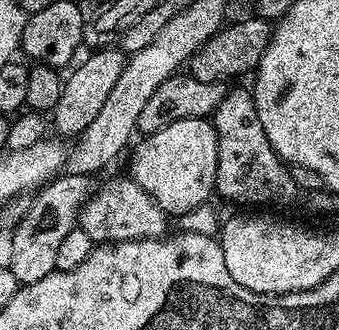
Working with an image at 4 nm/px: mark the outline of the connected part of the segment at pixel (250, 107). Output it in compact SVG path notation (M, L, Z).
M248 86L226 90L223 101L214 109L211 122L217 134L217 168L215 169L216 194L222 195L229 203L246 203L249 209L269 209L272 203L293 203L303 195L300 187L295 185L289 167L277 150L267 141L259 113L255 109L253 92Z

